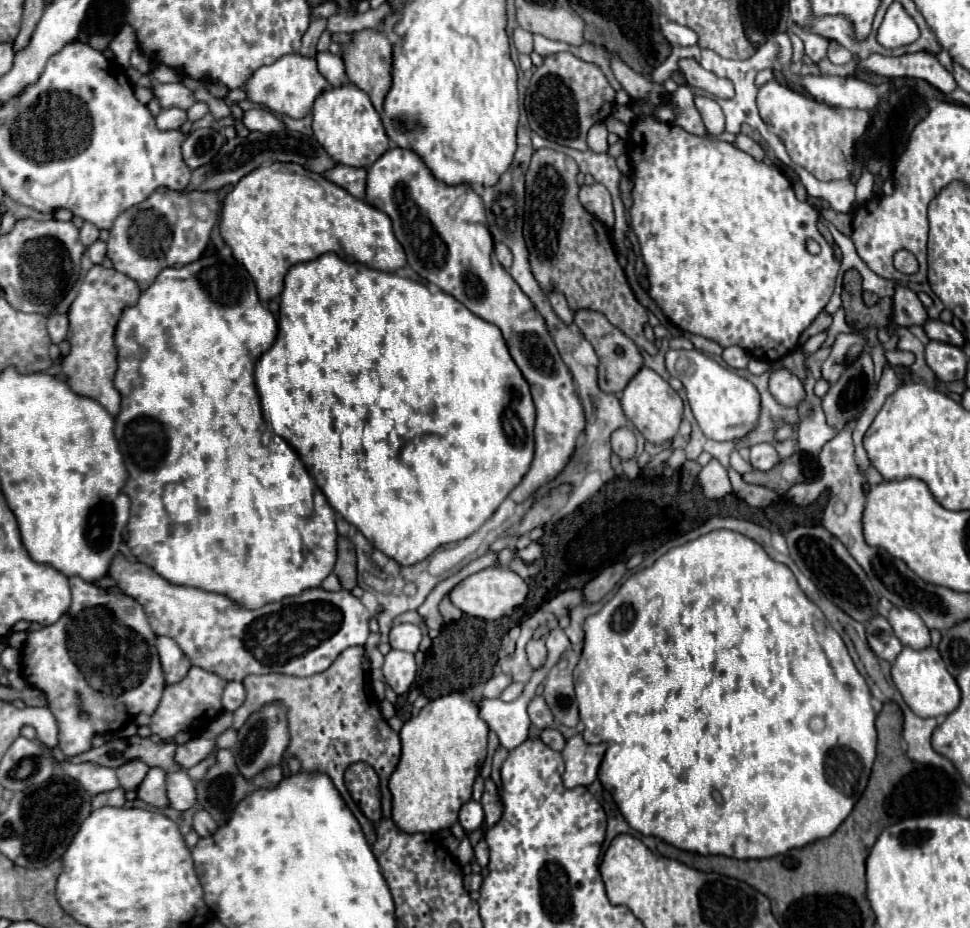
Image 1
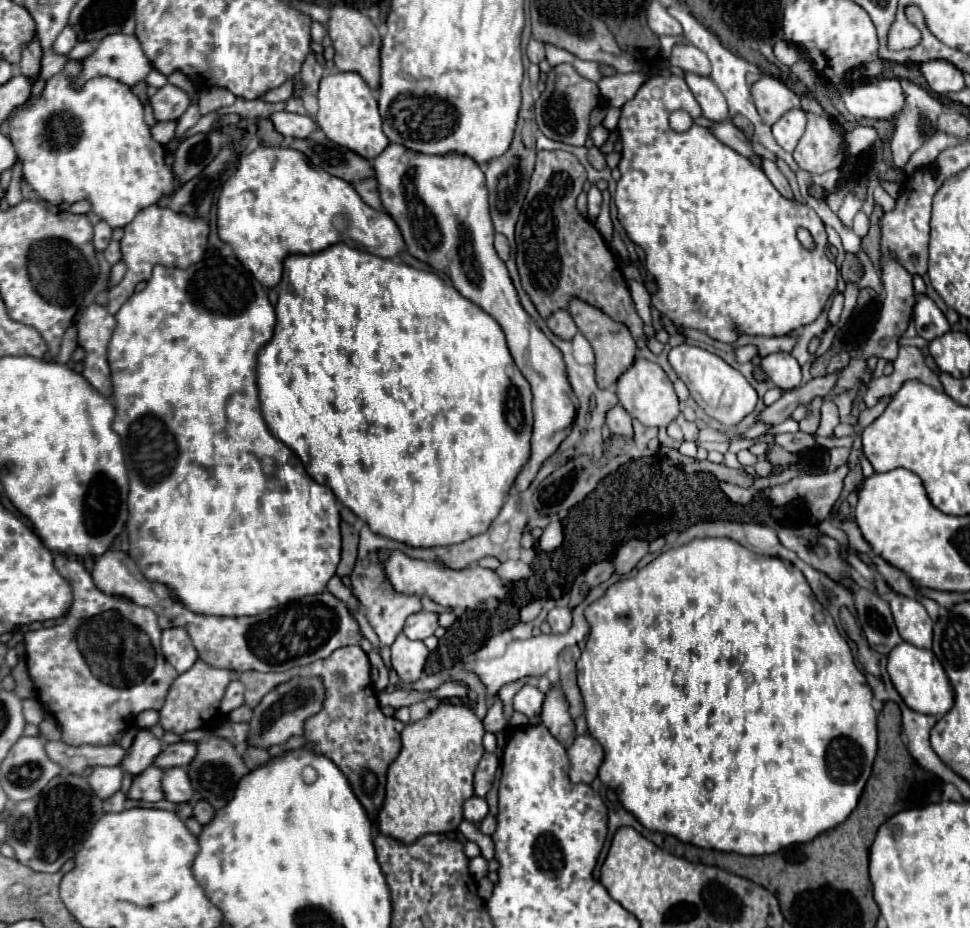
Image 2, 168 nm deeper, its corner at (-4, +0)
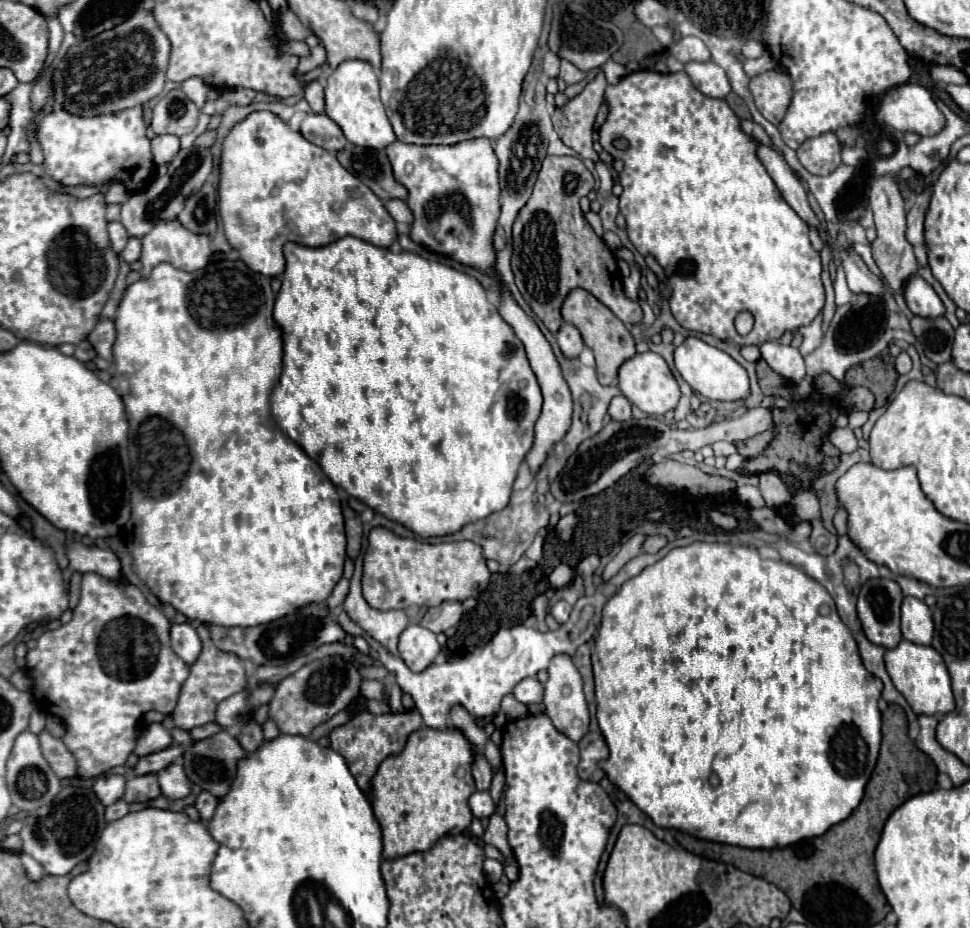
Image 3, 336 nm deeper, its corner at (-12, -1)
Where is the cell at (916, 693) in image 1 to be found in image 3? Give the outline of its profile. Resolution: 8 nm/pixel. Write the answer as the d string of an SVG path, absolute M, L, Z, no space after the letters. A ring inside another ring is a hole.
M902 639L894 649L886 651L884 661L894 687L904 695L904 699L918 715L946 715L954 709L950 675L946 671L946 665L942 663L942 655L938 655L934 647L922 647L916 643L906 643Z

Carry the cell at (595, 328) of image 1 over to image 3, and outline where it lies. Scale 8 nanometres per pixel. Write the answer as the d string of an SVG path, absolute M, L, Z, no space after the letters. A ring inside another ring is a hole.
M580 287L570 291L570 295L564 299L564 303L562 303L562 319L566 323L574 325L580 331L584 343L594 351L598 381L602 385L612 385L614 379L616 379L618 367L626 359L636 355L634 339L632 339L630 331L624 327L624 323L604 303L600 303L592 293L588 293L586 289L580 289Z

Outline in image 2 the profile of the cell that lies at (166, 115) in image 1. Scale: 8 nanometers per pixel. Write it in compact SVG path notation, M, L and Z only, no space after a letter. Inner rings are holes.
M158 122L152 128L152 136L154 136L156 142L168 144L174 138L174 130L176 130L176 122Z

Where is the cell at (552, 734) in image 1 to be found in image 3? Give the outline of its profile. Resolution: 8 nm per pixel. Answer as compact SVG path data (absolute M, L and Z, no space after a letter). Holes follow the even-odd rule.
M554 655L554 659L550 661L548 681L544 683L544 707L554 727L566 737L570 737L572 741L580 741L588 733L590 717L588 717L588 705L582 693L582 677L570 655Z

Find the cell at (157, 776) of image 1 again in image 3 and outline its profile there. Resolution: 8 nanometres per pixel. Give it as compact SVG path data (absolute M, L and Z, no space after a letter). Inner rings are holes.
M154 773L132 777L126 781L126 791L124 791L126 803L146 803L156 799L158 795L160 795L160 785Z

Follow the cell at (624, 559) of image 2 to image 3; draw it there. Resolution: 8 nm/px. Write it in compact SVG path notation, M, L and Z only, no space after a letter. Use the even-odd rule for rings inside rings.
M650 535L650 537L646 539L642 551L646 551L646 553L656 553L656 551L660 551L666 543L668 543L668 539L666 539L664 535Z

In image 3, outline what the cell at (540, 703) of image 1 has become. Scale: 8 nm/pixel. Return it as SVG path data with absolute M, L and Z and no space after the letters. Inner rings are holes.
M526 677L514 687L512 695L524 705L532 705L532 703L542 701L542 691L544 691L544 687L536 677Z

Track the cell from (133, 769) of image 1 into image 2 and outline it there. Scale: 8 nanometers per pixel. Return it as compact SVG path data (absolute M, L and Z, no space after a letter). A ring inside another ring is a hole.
M140 730L134 738L134 744L130 746L128 754L122 760L122 770L136 778L142 774L148 766L154 764L154 758L162 752L162 742L150 734L150 730Z

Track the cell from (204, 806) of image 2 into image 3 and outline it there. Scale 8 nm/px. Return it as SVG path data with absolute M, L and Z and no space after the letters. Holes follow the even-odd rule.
M202 791L200 795L198 795L198 799L196 799L196 809L200 811L200 819L206 823L206 821L210 821L212 819L212 815L214 815L214 811L216 811L216 805L218 805L218 797L214 797L214 795L210 795L208 791Z

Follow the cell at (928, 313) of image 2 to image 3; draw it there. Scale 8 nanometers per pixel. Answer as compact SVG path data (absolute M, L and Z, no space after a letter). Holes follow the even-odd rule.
M918 273L912 275L902 287L904 301L914 315L940 317L944 315L944 305L930 283L926 283Z

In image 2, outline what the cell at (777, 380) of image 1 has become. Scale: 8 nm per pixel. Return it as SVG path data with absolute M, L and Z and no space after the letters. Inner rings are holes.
M784 352L768 354L766 358L762 358L762 370L782 390L794 390L802 382L800 364L792 354L784 354Z

